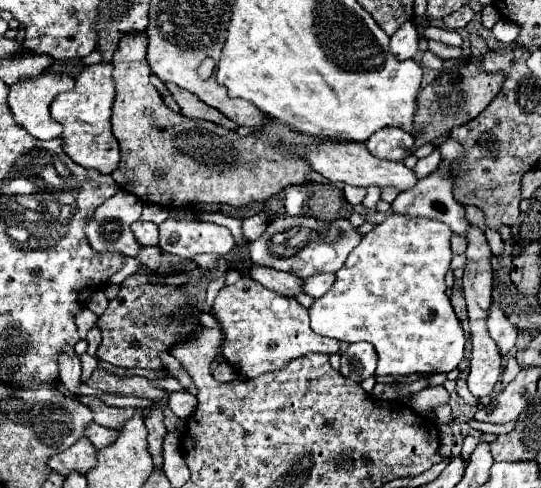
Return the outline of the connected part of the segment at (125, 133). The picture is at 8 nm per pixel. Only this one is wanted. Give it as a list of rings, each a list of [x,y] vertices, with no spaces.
[[[146,33],[124,35],[114,53],[112,65],[112,79],[116,85],[116,97],[112,105],[112,131],[120,143],[120,165],[112,173],[112,179],[122,189],[140,197],[144,203],[154,203],[164,209],[184,209],[200,203],[228,203],[232,207],[242,207],[252,201],[268,201],[290,185],[302,185],[308,181],[308,173],[314,171],[306,159],[294,153],[294,149],[320,145],[324,143],[324,139],[292,131],[288,125],[282,125],[276,119],[264,125],[260,133],[240,137],[234,131],[228,131],[212,121],[190,119],[170,111],[150,83],[152,71],[146,61]]]

